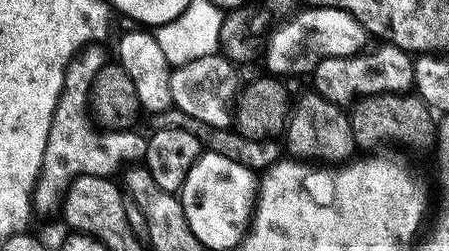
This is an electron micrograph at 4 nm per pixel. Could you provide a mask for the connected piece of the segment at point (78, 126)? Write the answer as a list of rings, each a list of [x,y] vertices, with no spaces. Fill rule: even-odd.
[[[98,45],[83,47],[66,68],[66,80],[52,117],[48,145],[44,149],[42,158],[42,168],[31,195],[31,210],[37,218],[59,212],[73,179],[81,175],[114,177],[117,176],[118,170],[121,172],[131,165],[141,164],[146,158],[147,136],[145,134],[137,135],[137,130],[134,129],[101,131],[88,114],[90,83],[96,77],[96,73],[100,73],[100,69],[108,62],[108,56],[101,51],[102,49]]]

